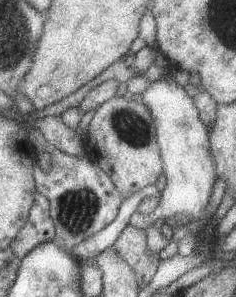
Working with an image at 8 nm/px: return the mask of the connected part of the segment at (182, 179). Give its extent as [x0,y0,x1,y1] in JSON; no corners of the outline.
[137,77,216,230]

